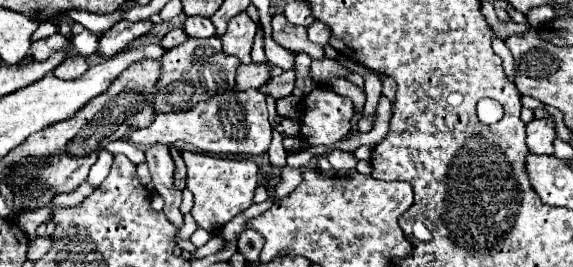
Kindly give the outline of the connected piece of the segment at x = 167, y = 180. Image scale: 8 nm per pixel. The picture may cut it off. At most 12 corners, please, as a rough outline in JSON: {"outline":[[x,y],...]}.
{"outline":[[168,146],[144,150],[152,184],[164,198],[164,214],[176,226],[182,192],[174,188],[174,162]]}

